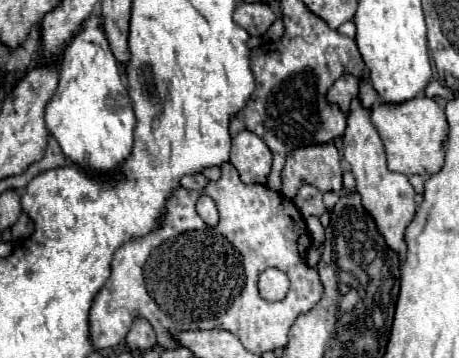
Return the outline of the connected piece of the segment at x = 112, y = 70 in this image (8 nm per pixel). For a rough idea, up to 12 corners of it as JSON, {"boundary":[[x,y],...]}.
{"boundary":[[99,17],[65,47],[45,123],[67,159],[109,173],[135,115]]}

